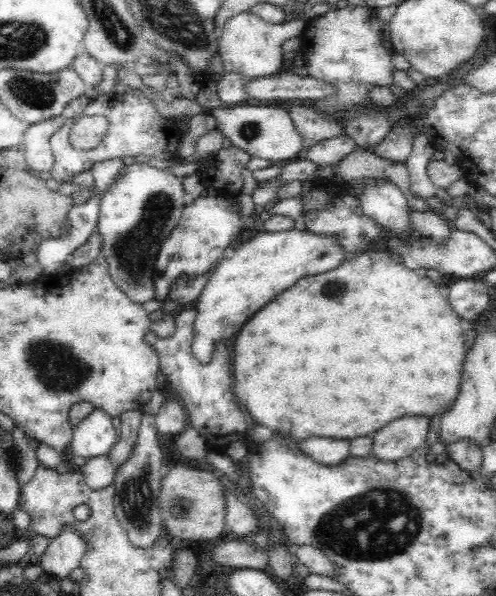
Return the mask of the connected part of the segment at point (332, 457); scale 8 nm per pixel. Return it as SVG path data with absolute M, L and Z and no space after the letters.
M309 437L299 443L300 450L323 465L339 464L349 455L349 441L345 439L327 439L327 437Z

